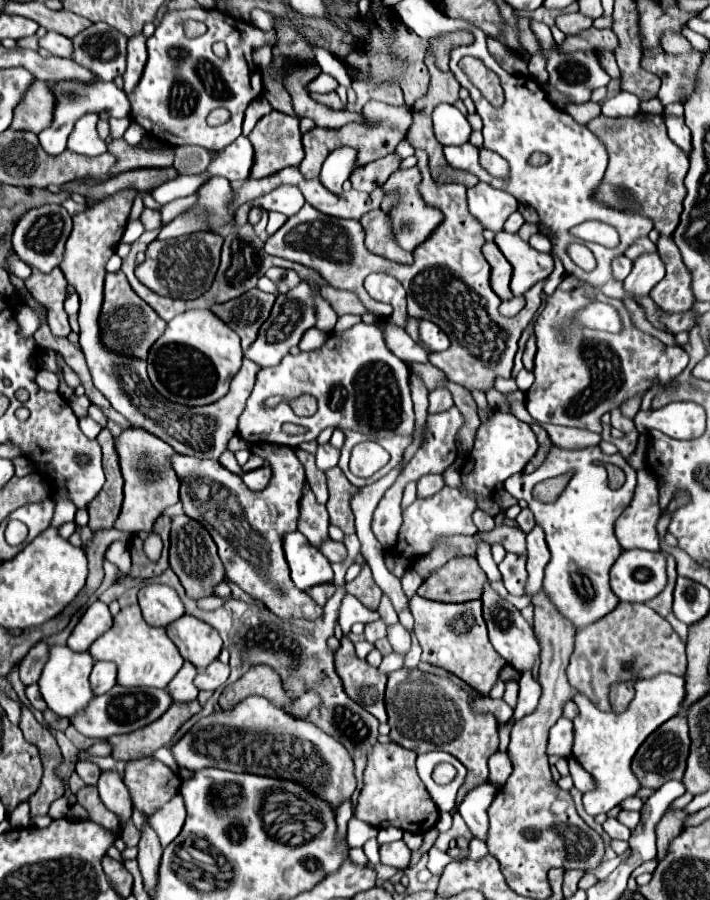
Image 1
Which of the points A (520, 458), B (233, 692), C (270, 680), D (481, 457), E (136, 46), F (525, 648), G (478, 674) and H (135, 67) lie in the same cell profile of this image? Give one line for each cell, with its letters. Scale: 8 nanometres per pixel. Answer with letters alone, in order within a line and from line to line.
A D
B C
E H
F
G

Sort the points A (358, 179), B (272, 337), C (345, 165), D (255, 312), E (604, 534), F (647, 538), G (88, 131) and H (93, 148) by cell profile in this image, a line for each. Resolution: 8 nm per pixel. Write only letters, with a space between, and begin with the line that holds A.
A
B
C
D
E
F
G H

